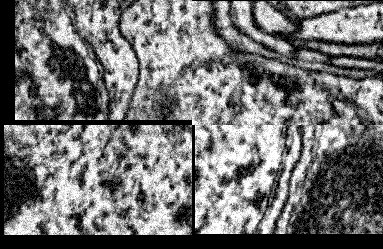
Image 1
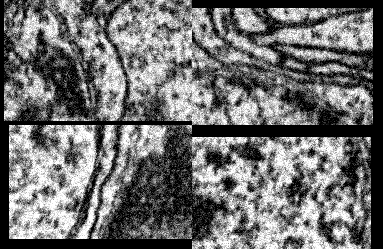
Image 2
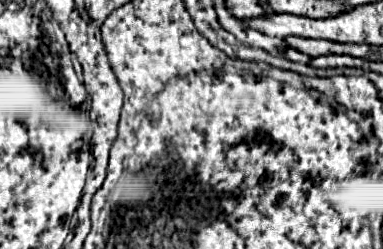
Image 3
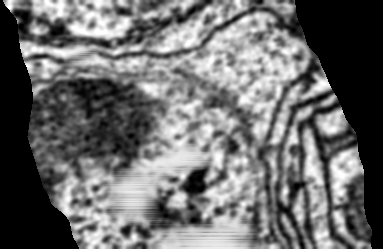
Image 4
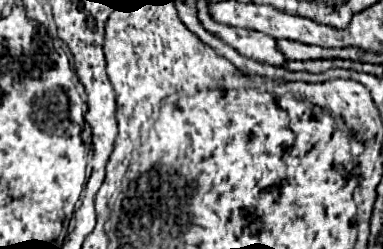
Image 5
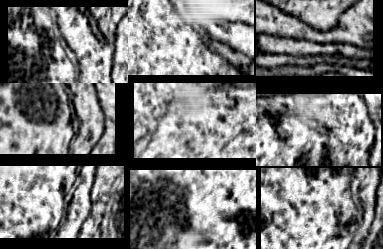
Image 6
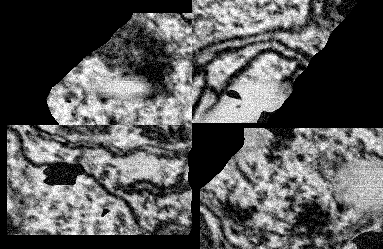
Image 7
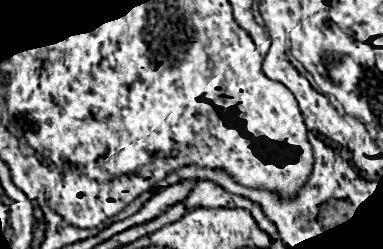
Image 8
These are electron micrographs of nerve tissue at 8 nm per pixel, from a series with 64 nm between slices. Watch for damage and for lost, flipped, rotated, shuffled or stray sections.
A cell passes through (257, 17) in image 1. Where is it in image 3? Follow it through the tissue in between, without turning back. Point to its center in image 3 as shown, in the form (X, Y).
(242, 0)

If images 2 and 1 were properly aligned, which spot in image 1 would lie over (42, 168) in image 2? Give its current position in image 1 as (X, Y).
(229, 163)

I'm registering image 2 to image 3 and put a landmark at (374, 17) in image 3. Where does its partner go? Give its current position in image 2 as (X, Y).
(363, 25)

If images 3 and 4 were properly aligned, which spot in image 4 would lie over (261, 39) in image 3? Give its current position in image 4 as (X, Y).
(294, 165)

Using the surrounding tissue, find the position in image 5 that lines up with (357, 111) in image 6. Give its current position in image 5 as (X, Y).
(359, 101)

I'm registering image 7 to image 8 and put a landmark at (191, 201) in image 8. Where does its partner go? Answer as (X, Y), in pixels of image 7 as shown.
(216, 70)

